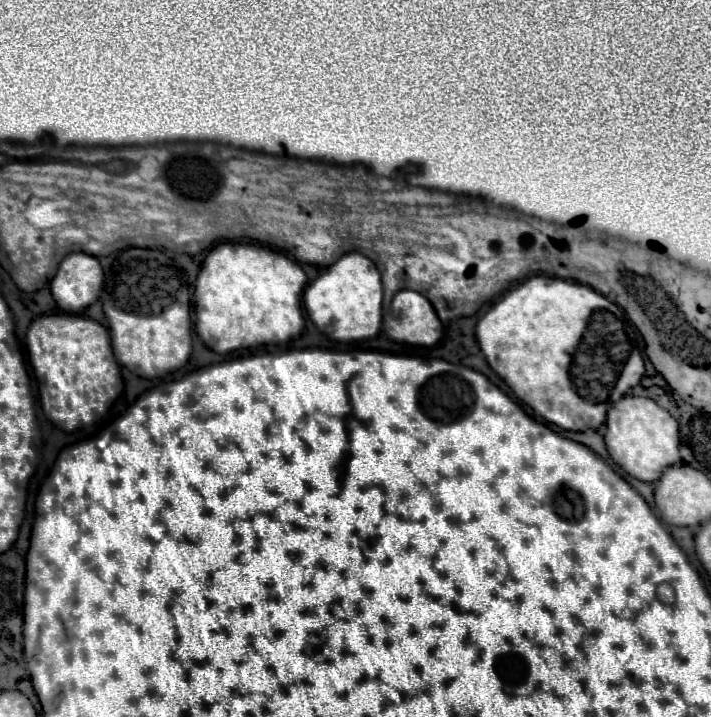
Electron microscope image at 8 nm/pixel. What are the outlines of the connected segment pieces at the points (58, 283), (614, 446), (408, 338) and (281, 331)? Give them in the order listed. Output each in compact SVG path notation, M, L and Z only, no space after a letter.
M71 252L51 280L51 294L63 312L79 314L99 298L101 286L103 270L99 260L83 252Z
M623 396L607 412L605 444L611 458L633 478L643 482L655 482L665 468L679 464L679 424L677 420L657 406L651 398Z
M399 290L385 314L383 332L395 342L435 346L443 336L443 326L425 296L413 290Z
M219 244L205 258L195 284L195 330L199 338L217 354L227 354L239 348L251 348L261 344L279 344L297 338L303 332L305 318L301 308L301 296L307 284L307 276L301 266L287 256L263 248L259 244Z

